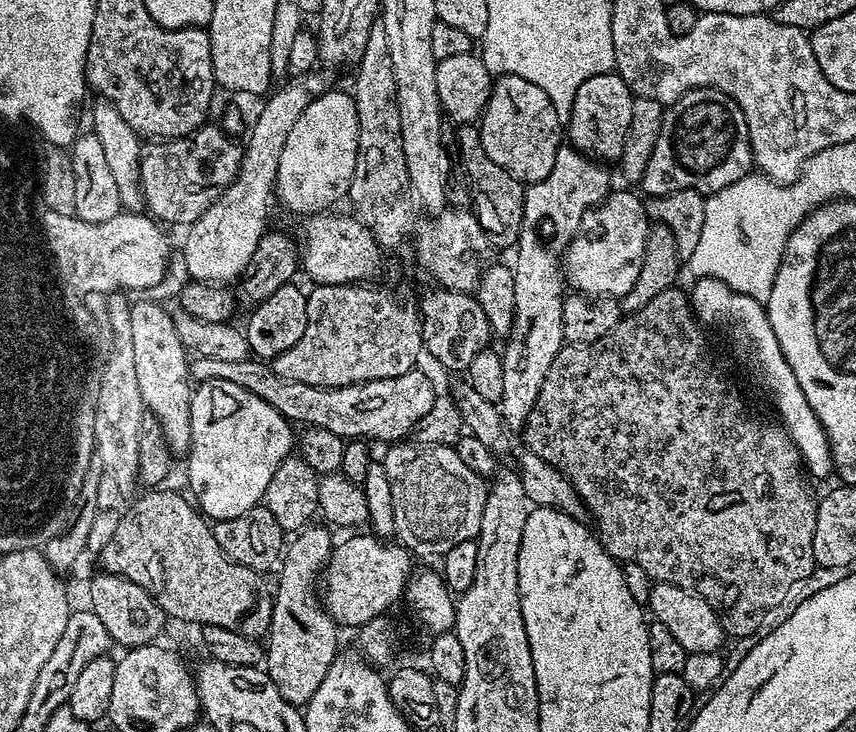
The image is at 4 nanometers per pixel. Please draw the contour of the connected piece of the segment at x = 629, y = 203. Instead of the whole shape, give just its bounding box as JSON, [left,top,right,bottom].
[566,191,650,298]

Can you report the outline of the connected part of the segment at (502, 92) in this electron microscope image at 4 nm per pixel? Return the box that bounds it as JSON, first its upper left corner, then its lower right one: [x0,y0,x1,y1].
[478,76,562,186]

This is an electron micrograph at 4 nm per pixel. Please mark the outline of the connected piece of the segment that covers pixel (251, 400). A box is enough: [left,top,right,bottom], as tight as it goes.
[186,380,294,522]

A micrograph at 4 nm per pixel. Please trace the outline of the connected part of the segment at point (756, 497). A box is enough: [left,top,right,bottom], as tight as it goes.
[522,286,818,637]

